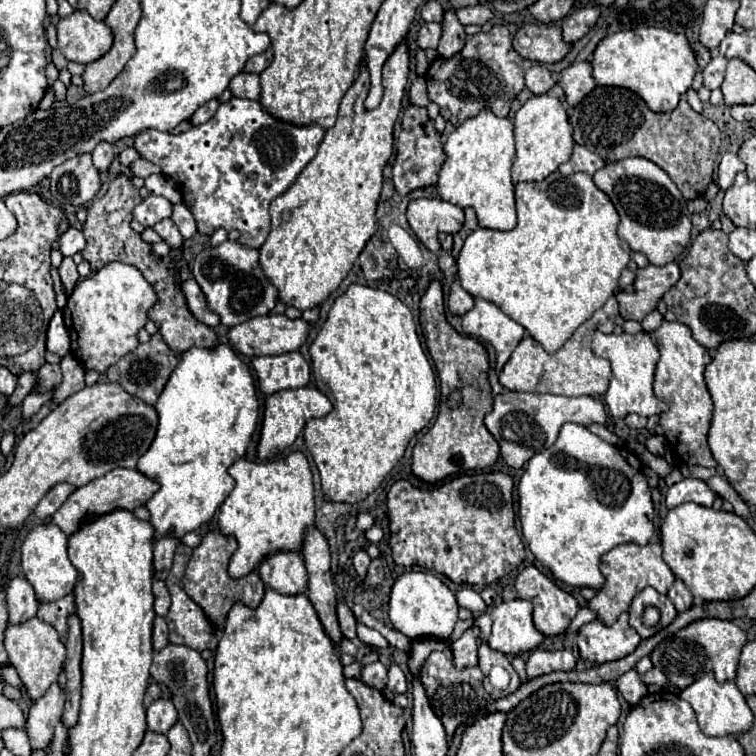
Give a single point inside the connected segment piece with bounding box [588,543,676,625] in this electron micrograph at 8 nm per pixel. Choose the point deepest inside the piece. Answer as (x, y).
(628, 568)

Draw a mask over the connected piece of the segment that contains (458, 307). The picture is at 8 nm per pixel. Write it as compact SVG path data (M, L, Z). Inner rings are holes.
M454 279L450 285L450 295L448 295L448 311L454 315L464 315L474 307L474 299L470 293L466 293L460 283Z

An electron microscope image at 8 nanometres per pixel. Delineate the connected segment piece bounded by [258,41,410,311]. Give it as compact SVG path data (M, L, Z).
M406 41L396 47L396 51L390 55L384 67L384 97L382 103L374 111L364 111L364 99L368 95L368 73L362 67L358 81L348 89L348 93L342 97L338 121L334 127L330 127L324 135L322 145L318 147L316 157L306 165L306 169L300 173L296 183L282 195L278 195L270 203L270 217L272 217L272 229L264 245L260 247L260 263L262 273L274 283L278 289L278 299L284 305L292 305L300 311L314 309L322 305L328 295L338 289L342 279L352 269L356 257L364 249L366 241L376 231L376 205L382 191L382 169L388 163L392 149L394 149L394 121L400 113L400 103L404 97L404 87L408 83L408 45Z

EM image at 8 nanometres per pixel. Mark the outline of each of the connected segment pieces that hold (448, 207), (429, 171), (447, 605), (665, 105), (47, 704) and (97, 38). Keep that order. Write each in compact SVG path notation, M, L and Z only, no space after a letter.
M438 197L412 199L408 203L408 223L414 235L432 253L440 251L438 233L458 233L464 223L464 211L458 205L442 201Z
M410 105L404 111L402 117L402 133L398 137L396 145L396 159L394 159L394 187L400 195L408 195L410 191L418 187L434 185L438 179L438 171L444 163L444 151L442 151L442 137L434 129L434 121L428 117L426 109Z
M410 571L396 579L390 593L390 621L392 627L408 639L436 637L448 639L458 621L458 603L454 593L430 571Z
M638 27L606 35L594 49L592 67L592 75L598 85L626 87L638 93L644 103L658 113L674 111L680 95L690 89L698 69L686 37L660 27Z
M54 683L44 697L32 703L26 717L26 733L32 745L32 751L46 749L54 737L54 727L62 717L64 709L64 691Z
M74 11L56 25L58 49L68 61L92 63L112 47L112 31L104 21L92 19L86 11Z

